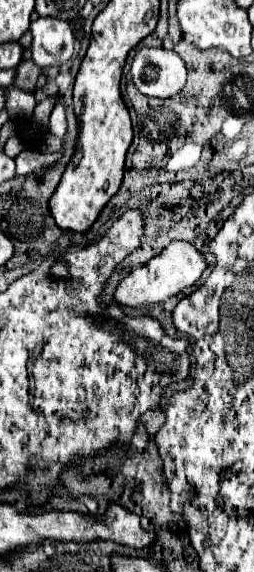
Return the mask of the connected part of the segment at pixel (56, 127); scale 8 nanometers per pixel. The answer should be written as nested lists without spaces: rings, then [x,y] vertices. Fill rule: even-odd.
[[[57,103],[49,118],[49,132],[59,139],[63,139],[67,129],[65,107],[62,103]]]

